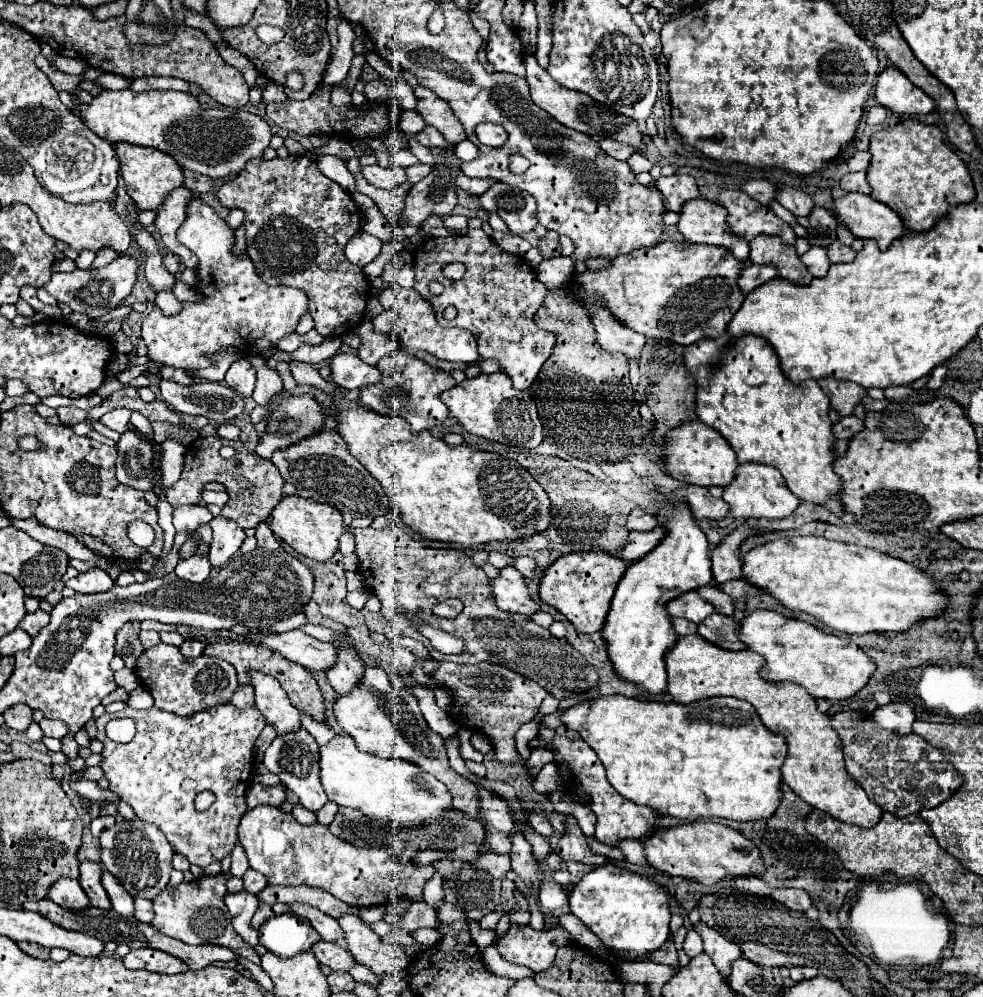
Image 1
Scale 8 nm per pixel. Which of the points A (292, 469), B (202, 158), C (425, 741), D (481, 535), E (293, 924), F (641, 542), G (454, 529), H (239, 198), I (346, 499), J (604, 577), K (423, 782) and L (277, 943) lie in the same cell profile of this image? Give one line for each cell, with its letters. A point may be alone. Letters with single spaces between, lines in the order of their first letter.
A I
B
C
D G
E L
F
H
J
K

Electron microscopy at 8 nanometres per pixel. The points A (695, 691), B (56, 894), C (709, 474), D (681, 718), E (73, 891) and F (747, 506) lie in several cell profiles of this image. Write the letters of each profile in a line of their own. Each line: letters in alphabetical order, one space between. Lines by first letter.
A
B E
C
D
F

